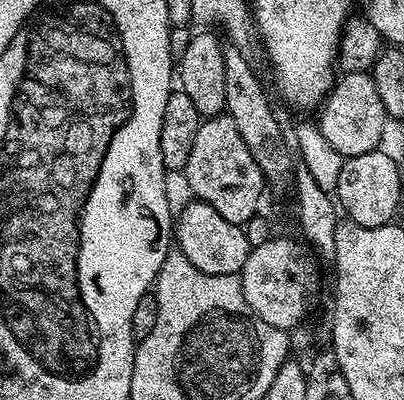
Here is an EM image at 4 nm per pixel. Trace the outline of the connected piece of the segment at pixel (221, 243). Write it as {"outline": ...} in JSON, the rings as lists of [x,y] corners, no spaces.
{"outline":[[[196,198],[175,216],[175,240],[180,251],[199,270],[219,274],[220,276],[237,276],[243,270],[251,251],[247,242],[247,234],[242,225],[227,222],[215,206]]]}

